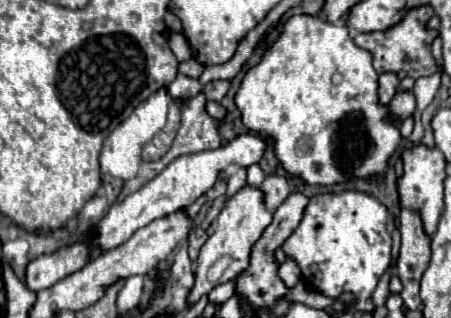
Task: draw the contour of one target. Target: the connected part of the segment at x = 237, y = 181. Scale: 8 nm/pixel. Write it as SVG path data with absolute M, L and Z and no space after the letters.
M238 169L236 173L230 175L230 181L228 181L228 191L226 191L226 197L230 199L232 195L236 195L242 187L246 185L246 169Z

